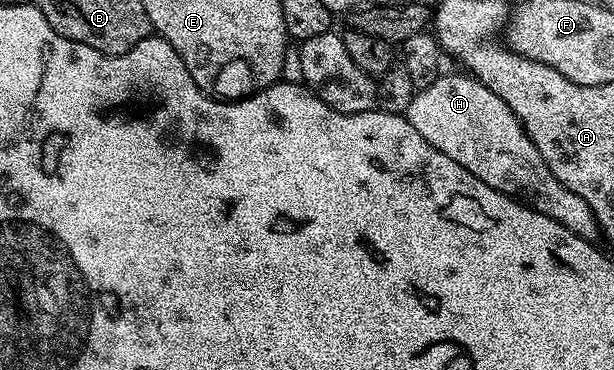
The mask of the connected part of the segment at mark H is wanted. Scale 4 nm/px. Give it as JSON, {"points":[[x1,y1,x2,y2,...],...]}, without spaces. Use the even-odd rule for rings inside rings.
{"points":[[442,73,434,85,417,90,412,99,410,118,414,129,438,149,446,153,450,161,458,161,466,173,474,173,478,181,486,181,490,189,498,189,503,195,509,195,538,213,558,221,570,233,592,241,597,238,596,218,586,201,570,193,560,184,558,177,550,173,542,153,530,141,524,132,524,126,518,117,490,89,486,89,467,73,448,75]]}

